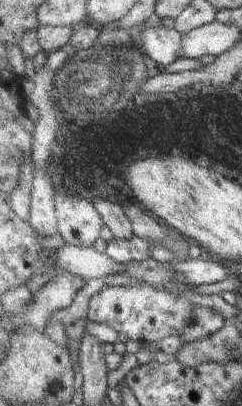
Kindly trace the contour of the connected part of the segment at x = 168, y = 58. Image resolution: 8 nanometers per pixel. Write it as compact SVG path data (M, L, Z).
M143 27L142 44L151 63L168 66L181 58L187 59L184 57L184 35L176 28Z

